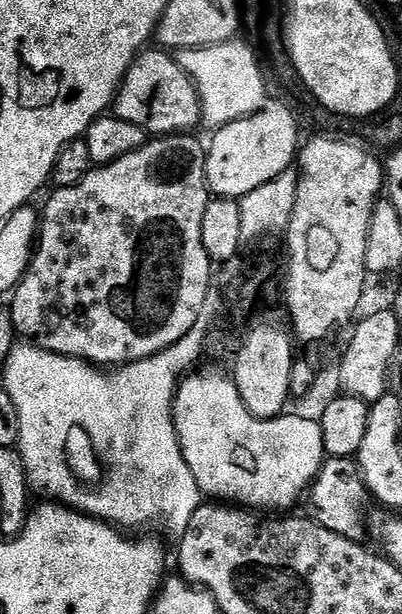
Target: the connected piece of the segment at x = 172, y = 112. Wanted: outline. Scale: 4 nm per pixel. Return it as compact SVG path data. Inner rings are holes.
M150 47L135 57L122 80L112 106L113 116L128 119L136 127L154 137L169 137L172 133L189 134L202 121L202 101L192 79L178 66L169 52Z

